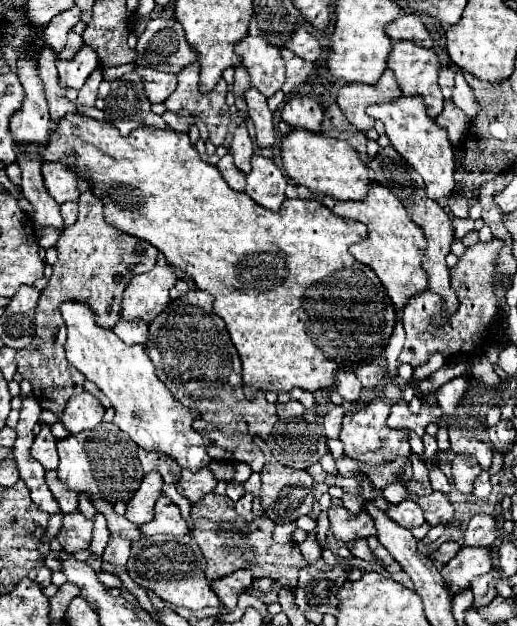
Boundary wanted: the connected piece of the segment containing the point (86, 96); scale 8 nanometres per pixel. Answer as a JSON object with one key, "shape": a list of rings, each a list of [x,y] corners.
{"shape":[[[96,68],[80,90],[68,88],[66,96],[68,96],[68,100],[72,100],[76,106],[94,106],[96,94],[98,94],[98,84],[100,84],[100,82],[102,82],[102,70]]]}

